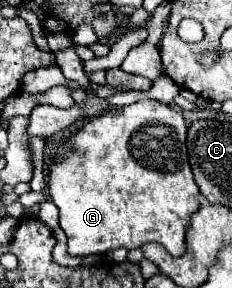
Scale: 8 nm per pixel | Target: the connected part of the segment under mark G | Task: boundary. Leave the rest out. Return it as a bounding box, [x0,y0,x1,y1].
[47,99,201,257]

